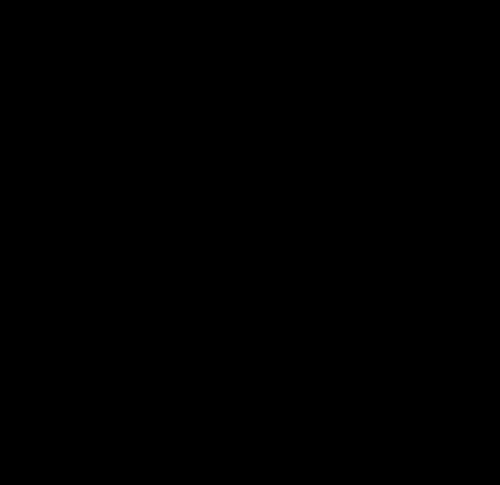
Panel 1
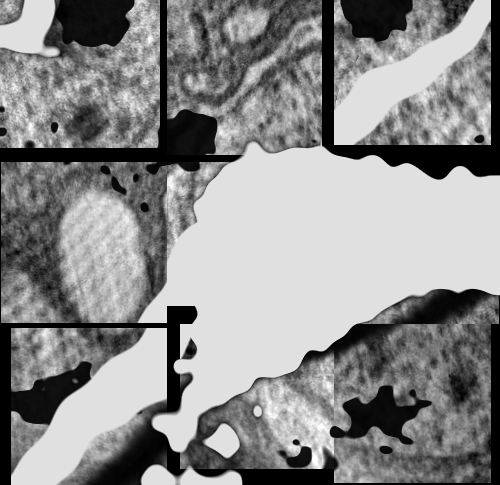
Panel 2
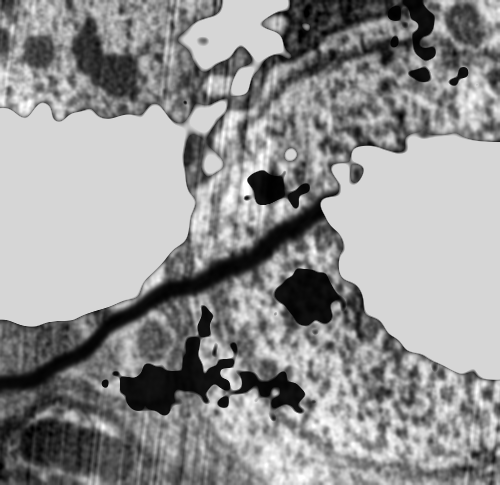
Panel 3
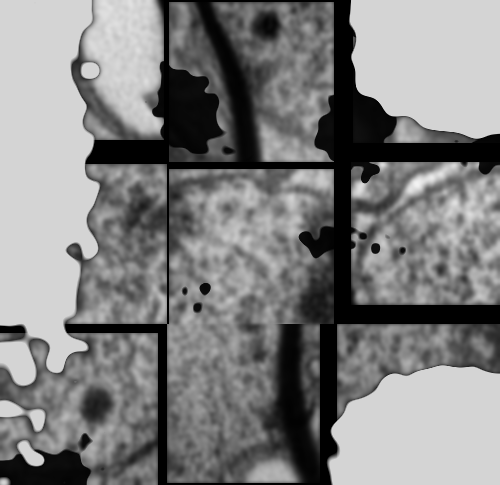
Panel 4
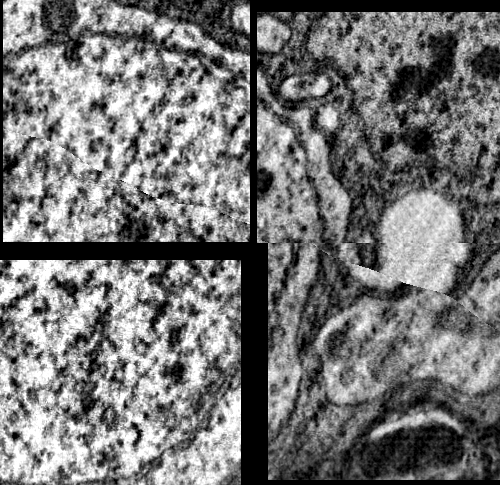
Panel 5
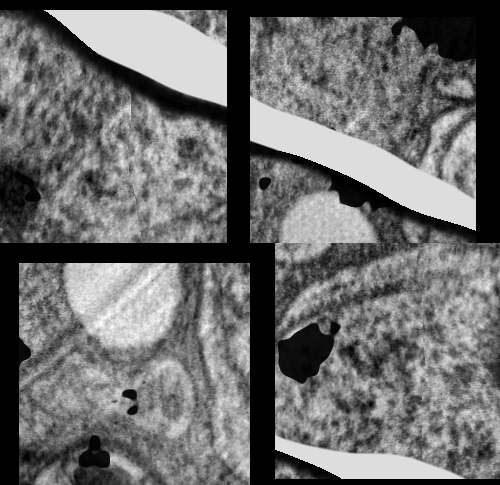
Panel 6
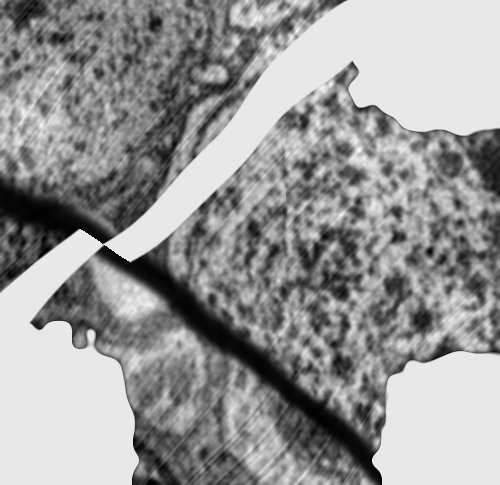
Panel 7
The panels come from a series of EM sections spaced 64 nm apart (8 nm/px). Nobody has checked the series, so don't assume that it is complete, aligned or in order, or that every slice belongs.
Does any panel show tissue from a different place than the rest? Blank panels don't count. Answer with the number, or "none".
none

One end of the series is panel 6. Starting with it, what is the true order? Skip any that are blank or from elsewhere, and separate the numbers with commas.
6, 7, 4, 2, 5, 3

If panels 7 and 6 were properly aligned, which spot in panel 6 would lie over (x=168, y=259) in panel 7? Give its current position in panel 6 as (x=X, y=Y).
(x=404, y=226)

